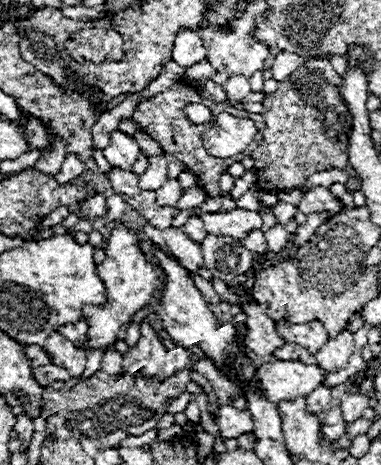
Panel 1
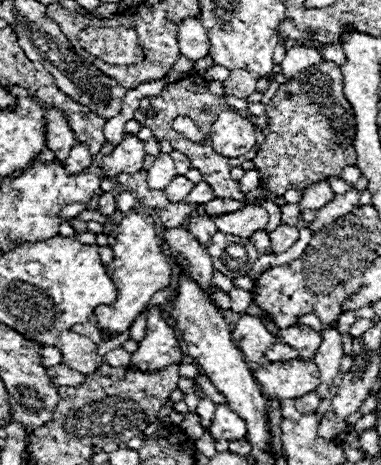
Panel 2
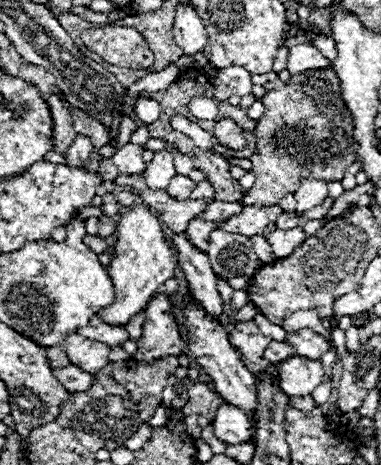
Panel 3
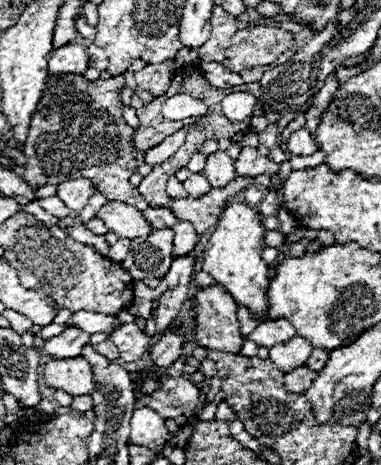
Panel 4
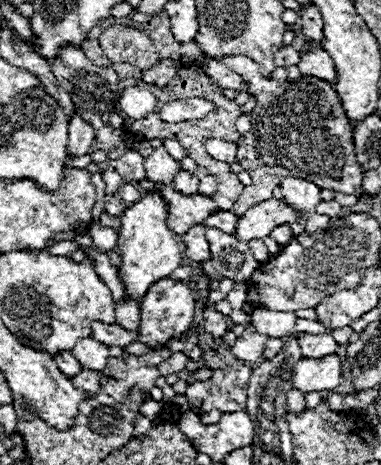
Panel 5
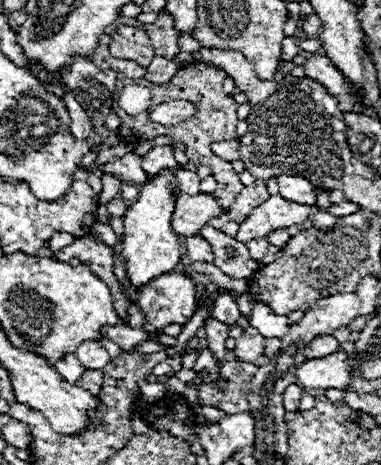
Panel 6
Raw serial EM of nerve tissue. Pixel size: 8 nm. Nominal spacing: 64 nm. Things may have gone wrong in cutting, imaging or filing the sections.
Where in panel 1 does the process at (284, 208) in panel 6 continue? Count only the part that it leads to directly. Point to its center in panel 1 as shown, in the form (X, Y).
(235, 224)

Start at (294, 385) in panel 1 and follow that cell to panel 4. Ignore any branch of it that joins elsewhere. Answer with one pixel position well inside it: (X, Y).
(75, 375)

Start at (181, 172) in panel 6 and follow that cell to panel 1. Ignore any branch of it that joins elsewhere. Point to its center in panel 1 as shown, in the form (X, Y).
(171, 193)

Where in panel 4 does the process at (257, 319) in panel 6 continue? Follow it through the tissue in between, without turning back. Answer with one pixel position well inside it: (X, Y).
(90, 323)

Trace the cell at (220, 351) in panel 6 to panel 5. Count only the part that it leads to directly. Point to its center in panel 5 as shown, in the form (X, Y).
(214, 323)

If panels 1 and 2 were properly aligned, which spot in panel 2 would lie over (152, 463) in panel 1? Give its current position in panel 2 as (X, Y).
(144, 464)

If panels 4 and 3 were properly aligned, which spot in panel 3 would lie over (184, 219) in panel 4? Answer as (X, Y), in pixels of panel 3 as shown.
(196, 219)

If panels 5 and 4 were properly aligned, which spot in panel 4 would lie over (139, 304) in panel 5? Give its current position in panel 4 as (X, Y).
(241, 304)

